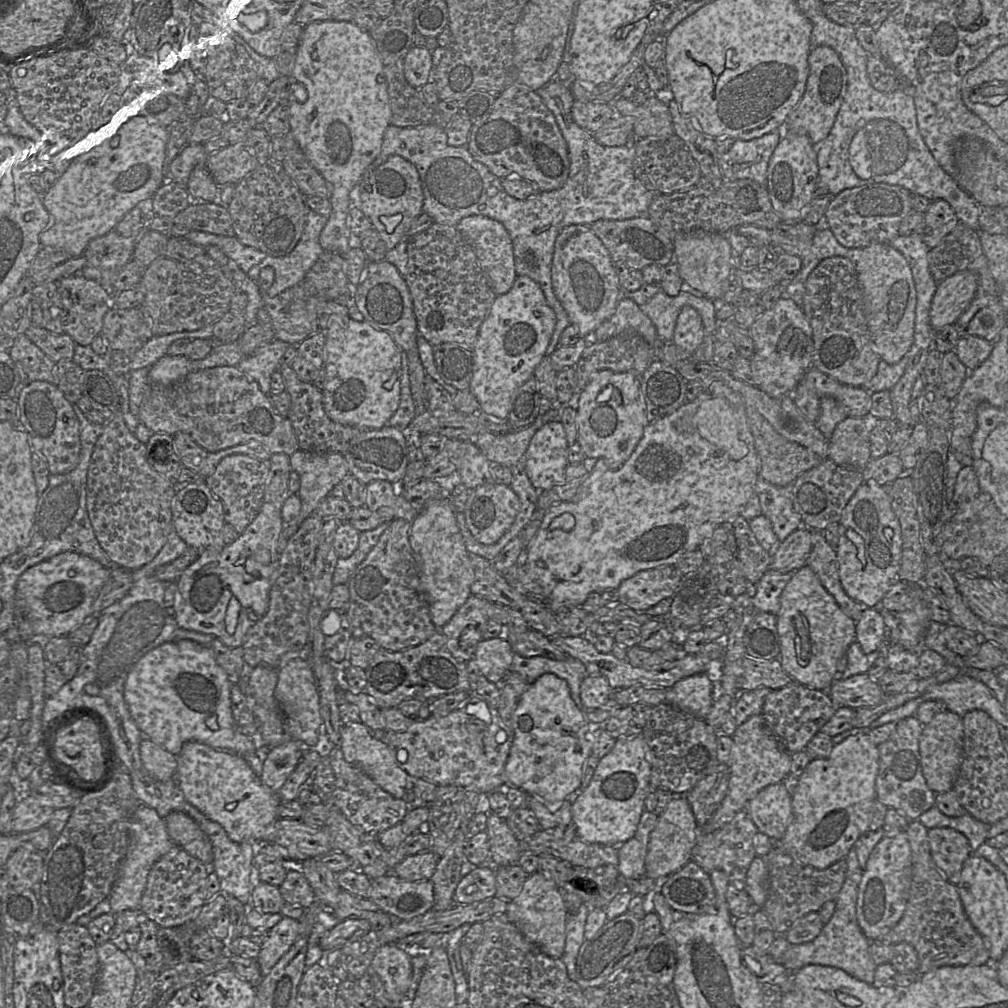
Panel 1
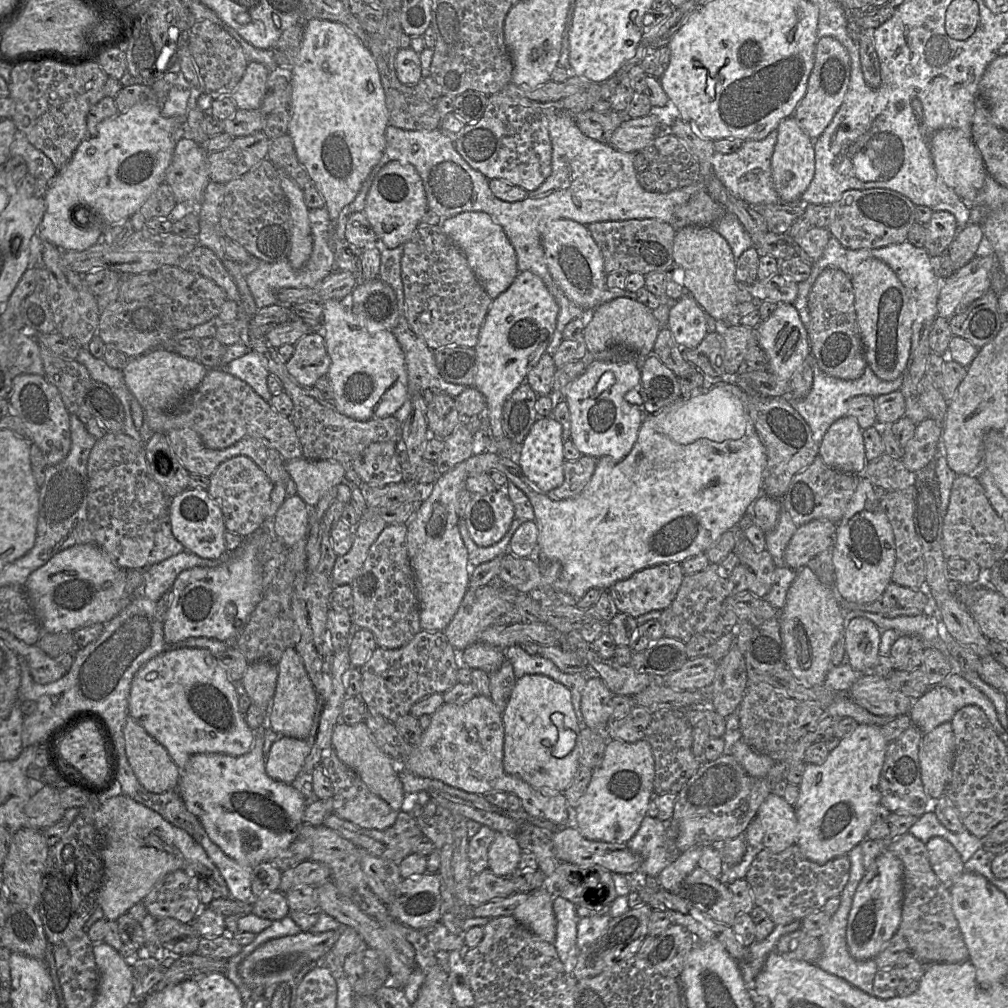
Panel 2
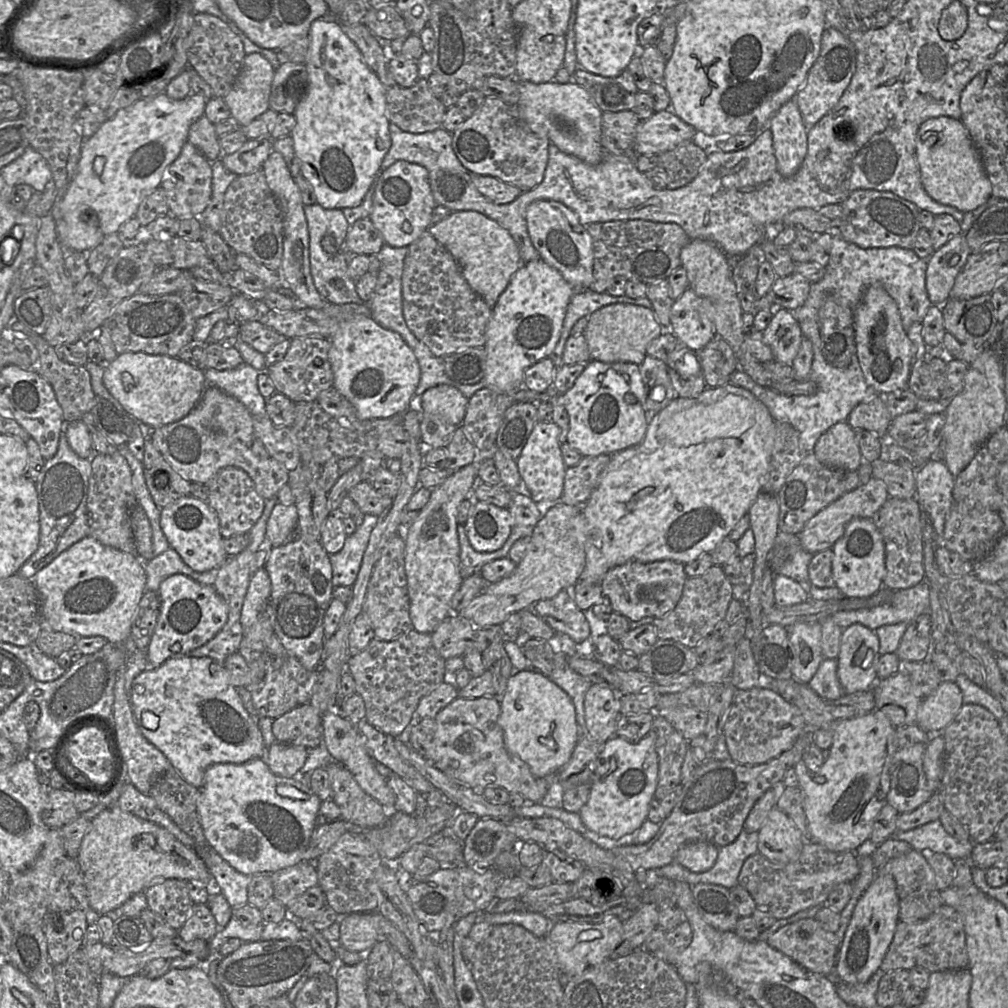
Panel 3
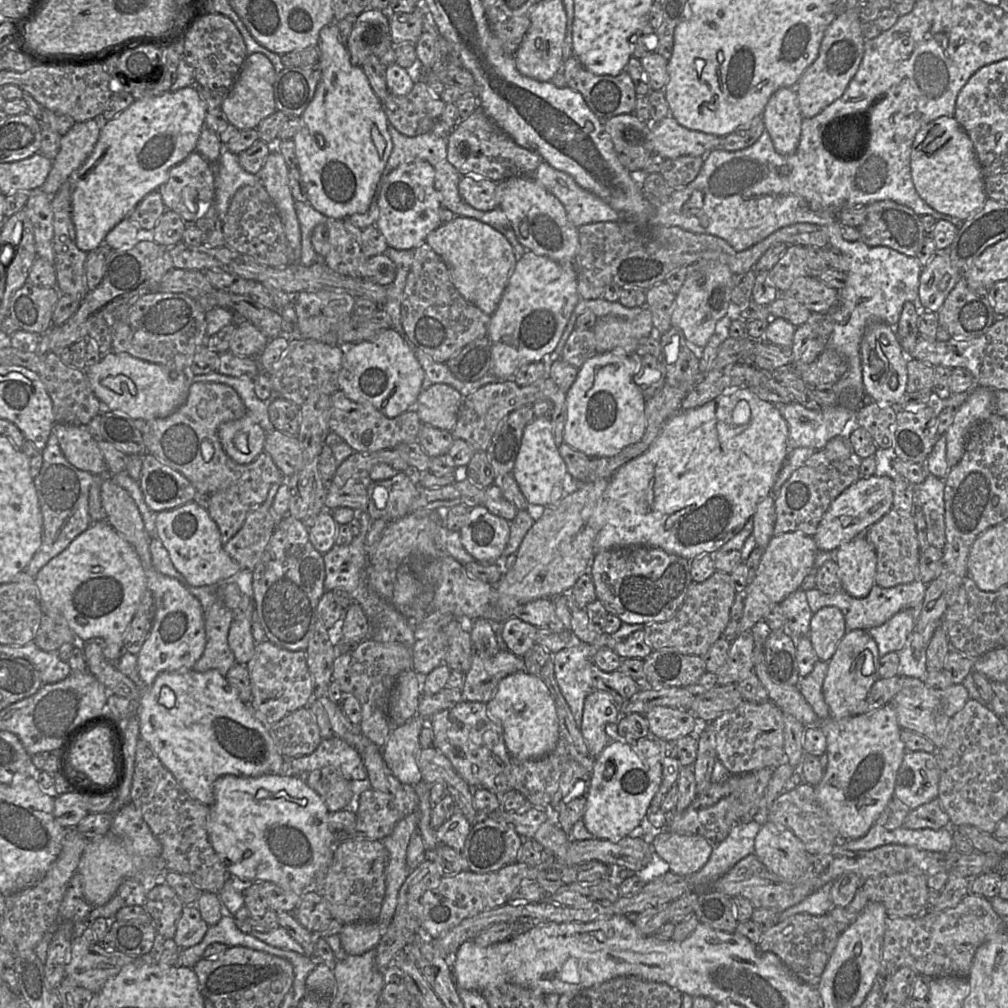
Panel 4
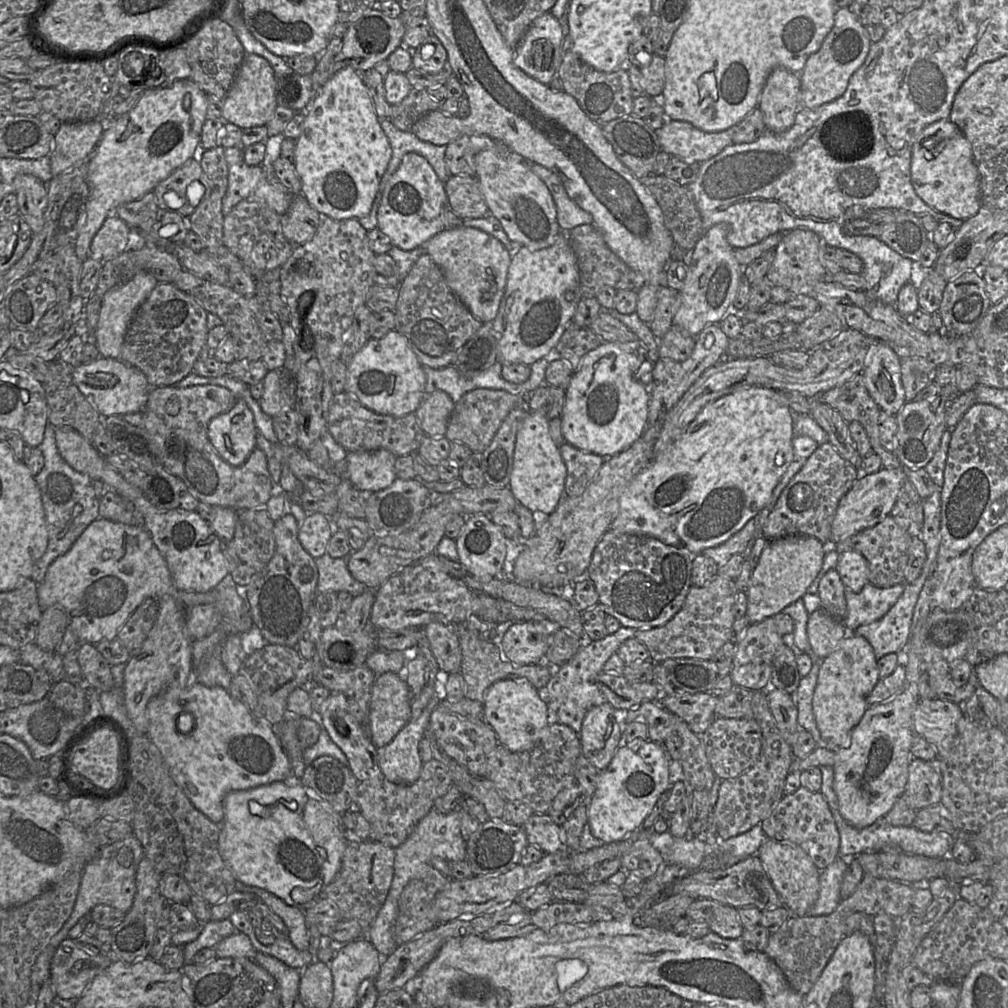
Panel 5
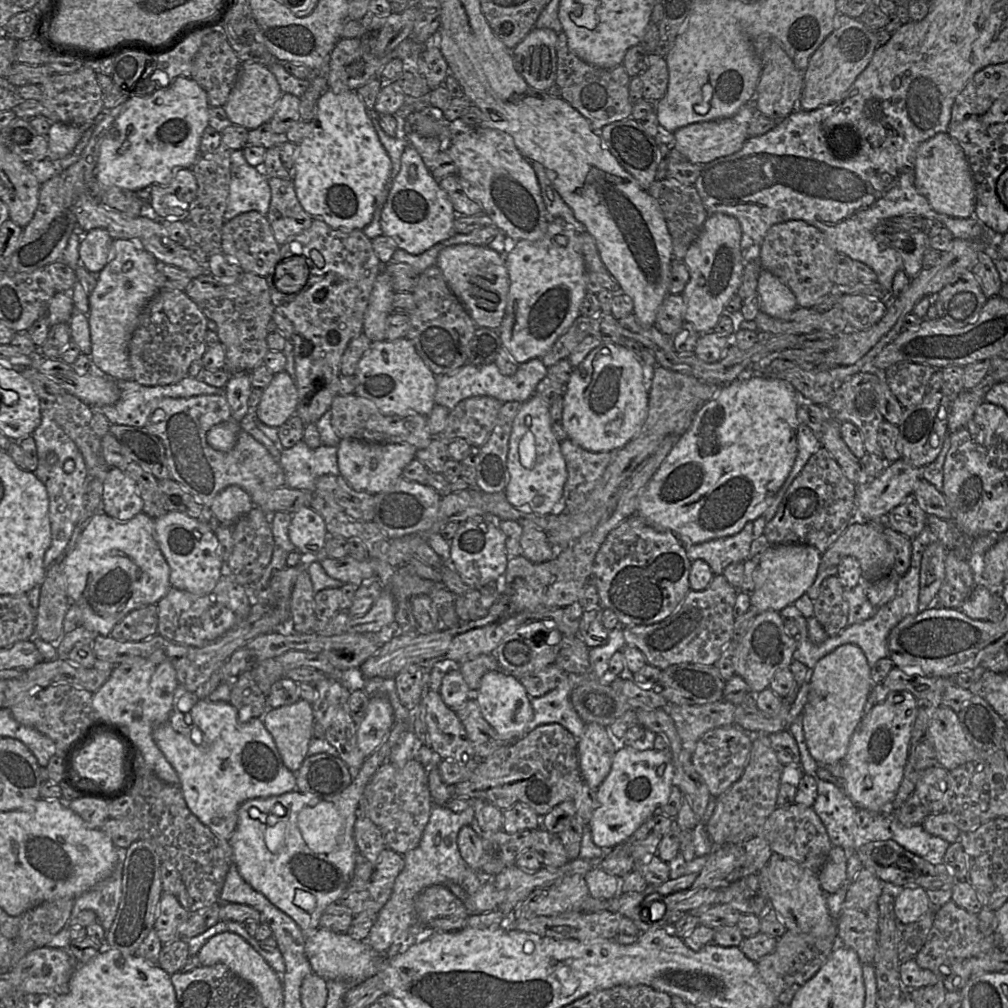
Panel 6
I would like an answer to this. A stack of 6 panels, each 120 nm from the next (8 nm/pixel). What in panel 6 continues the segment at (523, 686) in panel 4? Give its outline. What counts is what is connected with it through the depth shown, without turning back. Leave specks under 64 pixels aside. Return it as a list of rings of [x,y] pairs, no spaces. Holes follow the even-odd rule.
[[[490,671],[480,681],[476,698],[482,717],[495,729],[504,740],[518,740],[528,731],[528,724],[533,719],[533,707],[530,696],[521,682],[503,671]]]

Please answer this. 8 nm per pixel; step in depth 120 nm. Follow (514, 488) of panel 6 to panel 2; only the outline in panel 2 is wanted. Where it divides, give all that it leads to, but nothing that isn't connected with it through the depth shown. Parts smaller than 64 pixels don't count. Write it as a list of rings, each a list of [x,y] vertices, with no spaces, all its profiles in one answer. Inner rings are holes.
[[[552,416],[538,417],[521,445],[519,465],[535,488],[543,493],[560,487],[564,482],[564,442],[562,425]]]

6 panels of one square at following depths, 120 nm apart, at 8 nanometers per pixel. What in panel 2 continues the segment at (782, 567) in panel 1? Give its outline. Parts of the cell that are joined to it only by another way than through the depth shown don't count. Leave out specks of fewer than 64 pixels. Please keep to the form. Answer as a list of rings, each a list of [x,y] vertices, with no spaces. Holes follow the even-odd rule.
[[[812,520],[796,529],[785,552],[784,563],[799,571],[822,551],[835,544],[837,524],[828,520]]]

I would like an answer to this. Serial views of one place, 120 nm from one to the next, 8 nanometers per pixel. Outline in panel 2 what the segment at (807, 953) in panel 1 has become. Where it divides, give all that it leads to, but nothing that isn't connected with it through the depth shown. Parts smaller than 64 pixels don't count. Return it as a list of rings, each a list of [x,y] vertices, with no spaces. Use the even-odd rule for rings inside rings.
[[[858,844],[854,846],[847,855],[850,860],[849,880],[840,894],[840,905],[838,910],[831,916],[831,921],[826,932],[819,937],[822,946],[822,954],[816,964],[825,972],[838,976],[846,980],[852,986],[859,988],[867,994],[873,995],[873,981],[879,968],[874,959],[860,961],[853,958],[848,951],[846,940],[848,916],[852,907],[854,894],[866,872],[866,868],[863,864],[861,845]]]

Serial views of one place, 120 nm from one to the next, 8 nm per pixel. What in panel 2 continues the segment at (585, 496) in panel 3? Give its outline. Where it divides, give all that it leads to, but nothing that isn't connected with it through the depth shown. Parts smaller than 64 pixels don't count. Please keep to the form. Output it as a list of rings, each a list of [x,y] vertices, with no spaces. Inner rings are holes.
[[[581,456],[576,461],[564,462],[563,484],[547,493],[553,501],[577,497],[589,483],[595,471],[597,460],[590,456]]]

